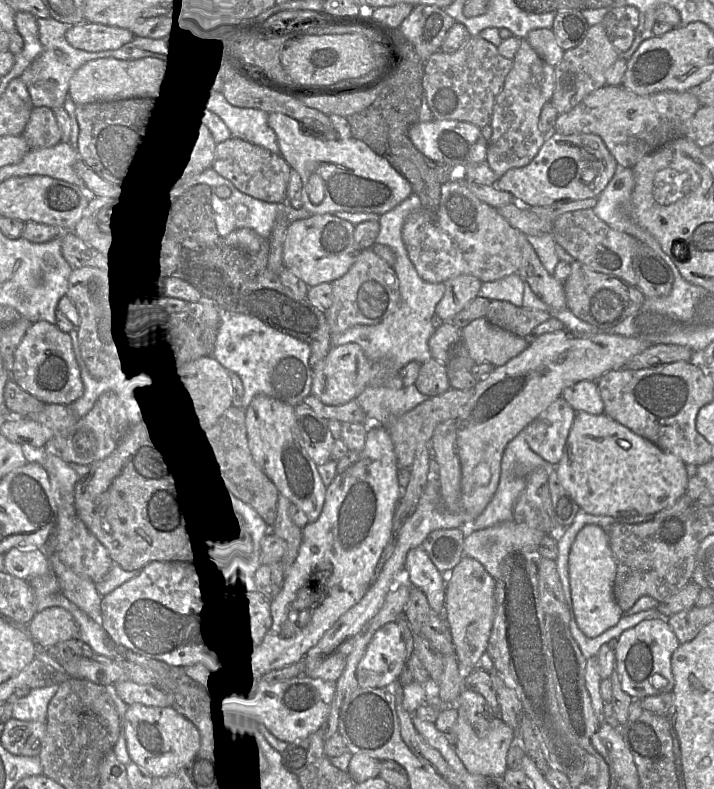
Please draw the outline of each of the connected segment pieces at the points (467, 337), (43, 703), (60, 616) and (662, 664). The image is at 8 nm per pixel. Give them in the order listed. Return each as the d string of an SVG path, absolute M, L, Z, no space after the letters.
M485 317L477 318L462 330L461 342L475 363L488 362L495 367L505 365L509 360L524 351L529 343L522 337L491 324Z
M60 683L32 689L24 697L13 697L12 717L22 721L46 723L48 704L58 690Z
M53 606L36 612L27 625L27 632L39 650L53 650L60 642L78 639L79 626L69 611Z
M667 619L643 620L635 627L624 631L617 640L614 652L615 670L619 675L623 691L633 699L641 700L647 696L666 694L674 689L671 657L680 642Z

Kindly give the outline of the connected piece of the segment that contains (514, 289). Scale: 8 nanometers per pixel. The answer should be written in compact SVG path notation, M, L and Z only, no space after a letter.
M518 273L511 274L493 282L482 283L478 296L488 300L502 300L517 307L523 304L524 281Z

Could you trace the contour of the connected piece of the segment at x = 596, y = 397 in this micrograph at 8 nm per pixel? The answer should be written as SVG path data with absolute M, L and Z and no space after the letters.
M579 381L565 388L561 396L576 412L587 412L594 415L604 413L604 402L600 396L597 381Z

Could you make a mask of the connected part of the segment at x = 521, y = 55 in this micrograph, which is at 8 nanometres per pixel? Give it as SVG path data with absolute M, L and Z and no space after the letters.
M526 39L520 40L519 49L512 59L512 68L495 98L489 124L492 135L487 142L486 162L497 179L510 169L528 165L538 154L546 139L539 130L541 110L551 101L555 88L554 67L540 58Z

